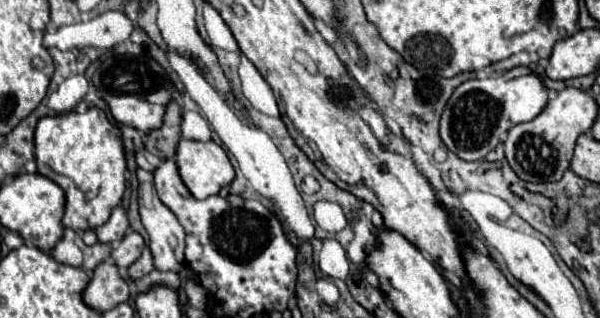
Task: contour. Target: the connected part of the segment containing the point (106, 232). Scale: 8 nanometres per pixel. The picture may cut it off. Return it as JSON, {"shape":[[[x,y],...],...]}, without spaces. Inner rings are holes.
{"shape":[[[115,207],[109,221],[99,229],[95,229],[95,233],[101,243],[119,243],[127,233],[127,229],[129,229],[129,221],[123,207]]]}

